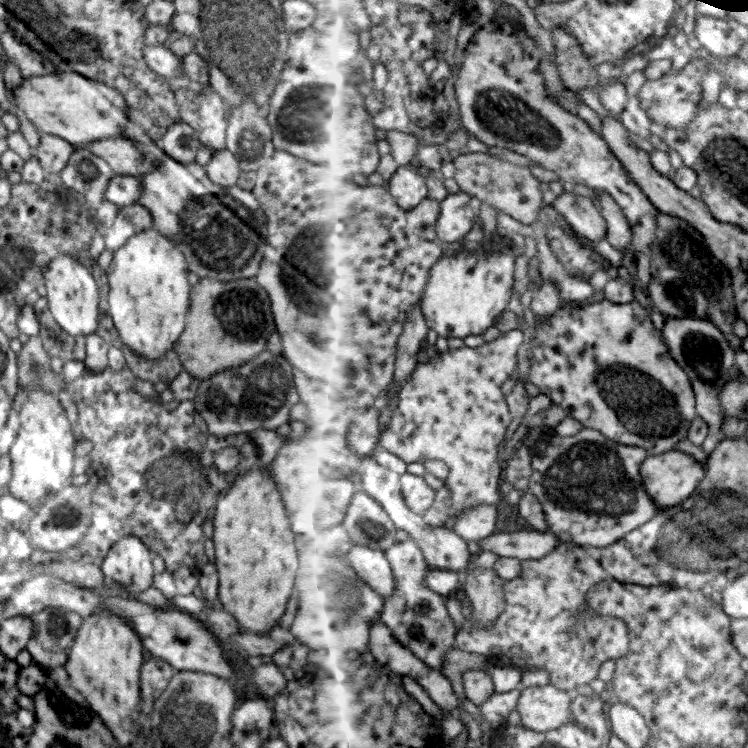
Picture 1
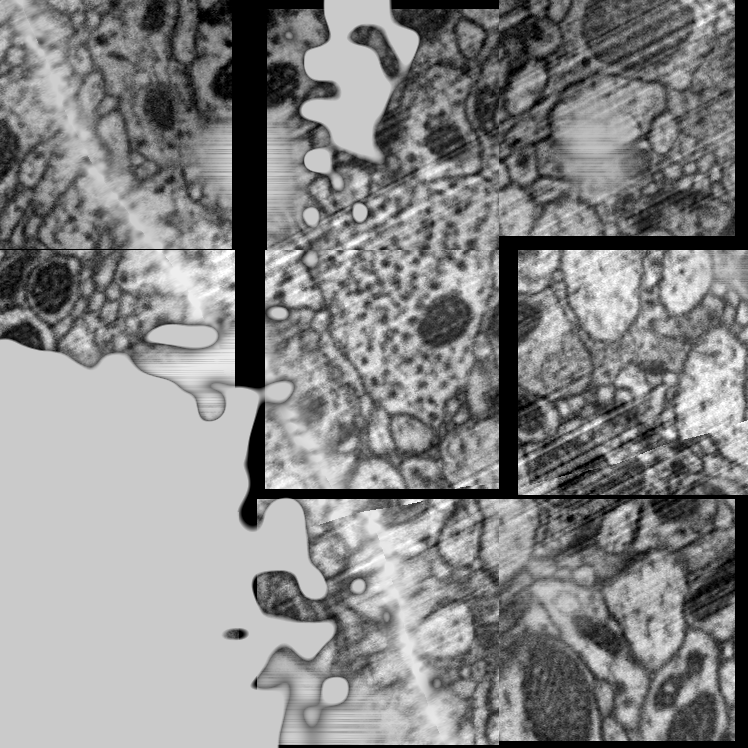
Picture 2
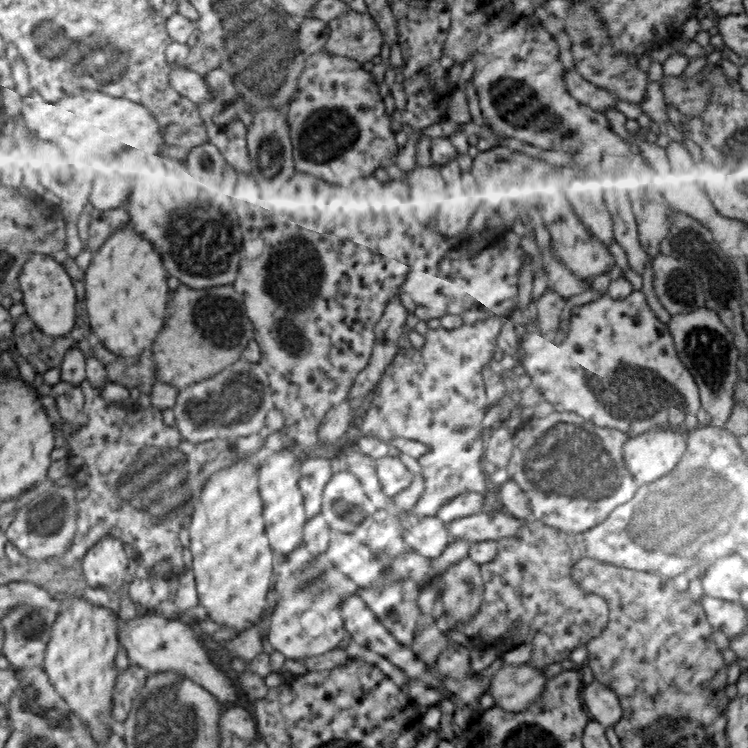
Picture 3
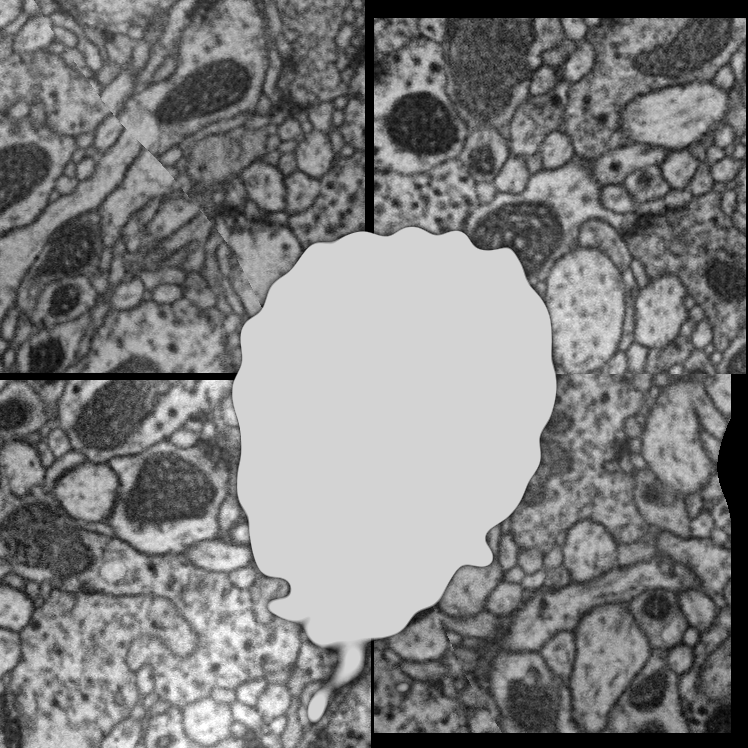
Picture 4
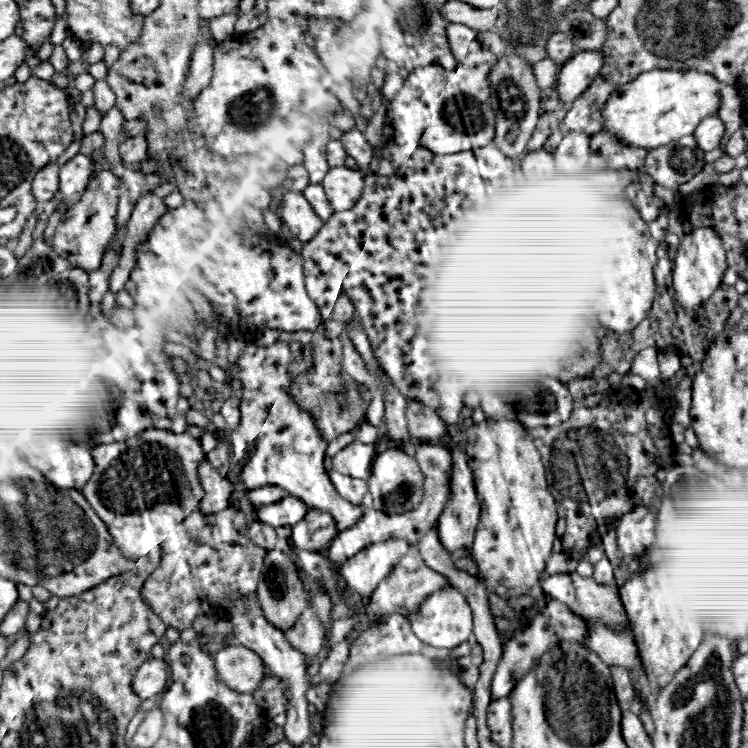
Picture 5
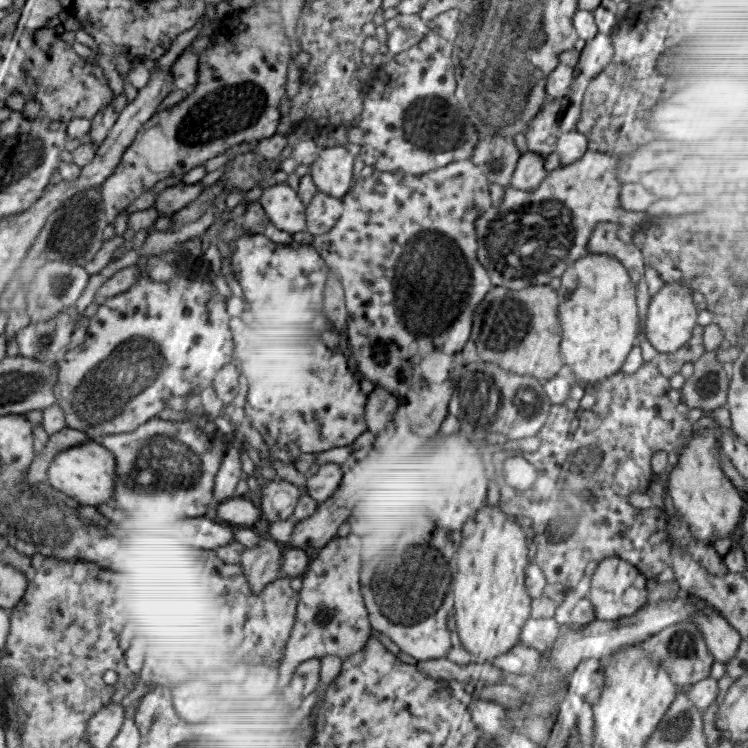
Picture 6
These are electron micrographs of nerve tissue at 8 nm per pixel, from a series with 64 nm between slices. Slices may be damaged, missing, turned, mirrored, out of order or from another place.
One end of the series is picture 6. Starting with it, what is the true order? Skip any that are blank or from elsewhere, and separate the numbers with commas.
6, 4, 1, 3, 5, 2

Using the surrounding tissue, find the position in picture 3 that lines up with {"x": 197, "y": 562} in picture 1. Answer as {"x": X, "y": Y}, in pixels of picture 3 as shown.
{"x": 176, "y": 568}

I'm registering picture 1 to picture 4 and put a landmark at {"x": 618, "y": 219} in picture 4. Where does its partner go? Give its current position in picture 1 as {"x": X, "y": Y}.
{"x": 115, "y": 207}

